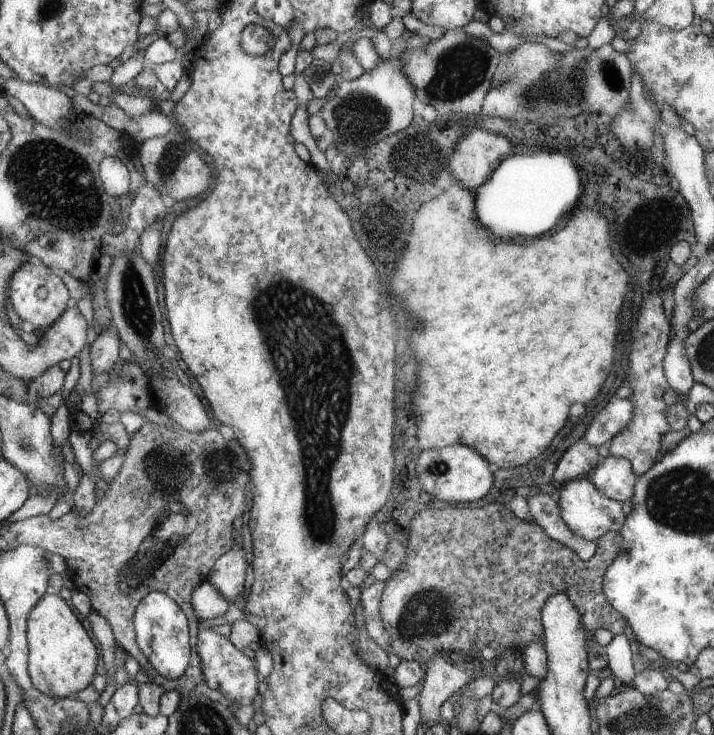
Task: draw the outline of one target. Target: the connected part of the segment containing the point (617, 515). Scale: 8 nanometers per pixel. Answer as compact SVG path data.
M581 477L557 485L557 487L560 492L557 502L560 505L560 516L562 516L564 524L570 528L570 532L574 532L576 536L597 541L606 532L620 532L625 526L626 514L622 511L622 503L607 497L593 481Z

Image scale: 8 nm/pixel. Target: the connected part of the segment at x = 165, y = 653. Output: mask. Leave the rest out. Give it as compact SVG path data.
M150 592L137 607L134 628L137 643L153 665L154 672L168 679L180 678L190 664L192 646L186 615L174 599L165 592Z

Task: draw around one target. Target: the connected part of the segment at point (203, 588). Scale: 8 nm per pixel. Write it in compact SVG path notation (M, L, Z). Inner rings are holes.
M206 579L192 594L194 614L199 621L223 616L228 612L228 602Z

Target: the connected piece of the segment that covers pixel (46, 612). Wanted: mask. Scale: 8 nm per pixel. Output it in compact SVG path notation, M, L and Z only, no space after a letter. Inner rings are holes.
M54 592L44 596L29 616L29 671L34 688L55 699L65 699L84 690L98 666L98 648L80 624L74 610Z

